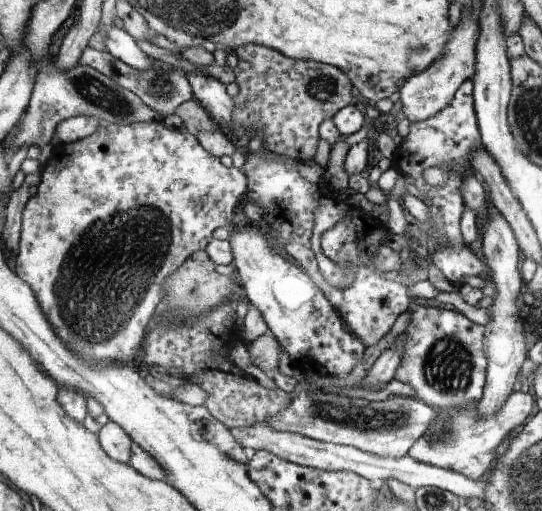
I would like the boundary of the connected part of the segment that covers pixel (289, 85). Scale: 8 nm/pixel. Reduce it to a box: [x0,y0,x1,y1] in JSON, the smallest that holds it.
[232,43,354,163]

